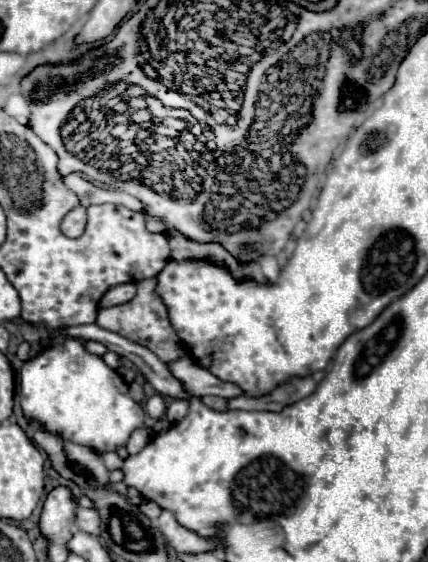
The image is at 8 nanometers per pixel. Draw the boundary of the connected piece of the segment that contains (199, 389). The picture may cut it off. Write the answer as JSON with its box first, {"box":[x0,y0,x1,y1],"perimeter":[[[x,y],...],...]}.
{"box":[170,354,244,398],"perimeter":[[[184,354],[180,360],[172,362],[170,370],[184,384],[184,388],[196,398],[202,398],[206,394],[214,394],[222,398],[234,398],[244,394],[238,384],[216,378],[206,368],[202,368],[190,354]]]}

